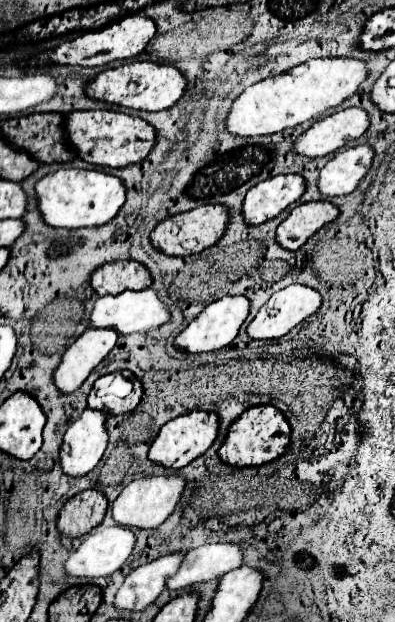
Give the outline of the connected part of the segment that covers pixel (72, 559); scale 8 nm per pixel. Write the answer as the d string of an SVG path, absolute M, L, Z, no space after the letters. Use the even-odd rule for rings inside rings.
M112 525L90 533L68 557L66 573L74 577L106 577L118 571L136 545L136 533L122 525Z

